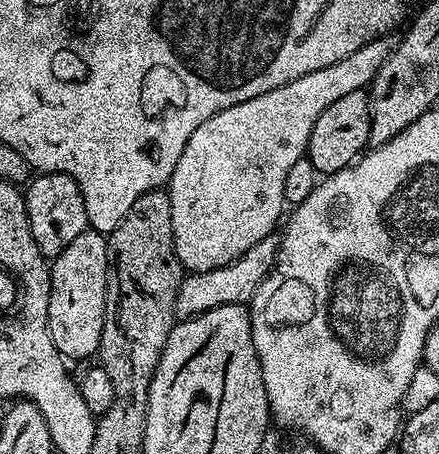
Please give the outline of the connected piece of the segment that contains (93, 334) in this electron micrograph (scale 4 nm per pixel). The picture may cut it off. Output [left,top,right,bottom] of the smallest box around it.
[47,228,109,360]

